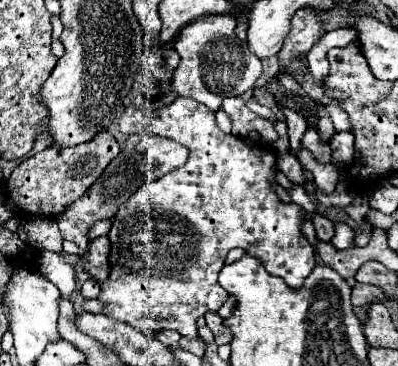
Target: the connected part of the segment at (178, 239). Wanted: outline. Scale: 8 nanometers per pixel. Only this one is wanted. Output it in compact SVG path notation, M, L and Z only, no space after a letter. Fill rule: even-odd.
M177 97L171 105L151 111L147 115L147 131L189 147L189 161L173 173L139 187L129 197L129 203L115 215L109 231L111 271L107 281L101 283L101 293L97 297L105 307L103 313L133 325L147 337L155 337L165 329L179 331L183 337L197 337L197 317L217 312L228 298L227 292L217 283L217 275L225 265L227 253L235 247L261 259L265 269L285 279L289 287L301 287L315 267L315 251L301 231L305 221L303 209L299 205L281 203L273 189L277 153L267 145L267 151L261 149L259 155L243 137L223 133L215 123L215 113L189 97Z

